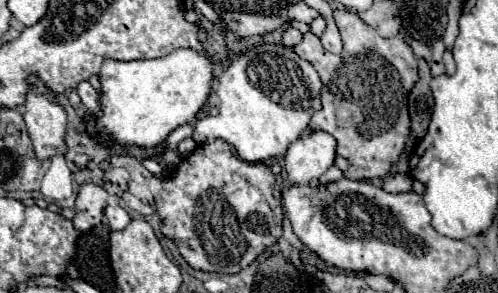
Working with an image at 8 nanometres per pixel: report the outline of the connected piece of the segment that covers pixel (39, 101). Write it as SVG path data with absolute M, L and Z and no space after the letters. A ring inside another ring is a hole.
M30 75L28 79L34 83L34 89L28 93L24 103L24 121L34 145L36 157L50 159L54 155L66 153L66 113L64 107L50 101L54 95L36 79L36 75Z

